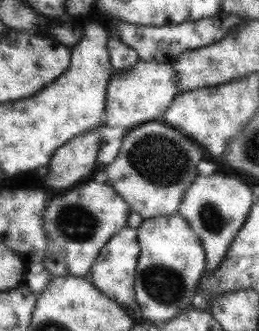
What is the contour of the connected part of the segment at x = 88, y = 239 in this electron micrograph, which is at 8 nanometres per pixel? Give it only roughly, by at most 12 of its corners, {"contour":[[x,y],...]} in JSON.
{"contour":[[93,179],[43,212],[52,277],[85,278],[130,212]]}

